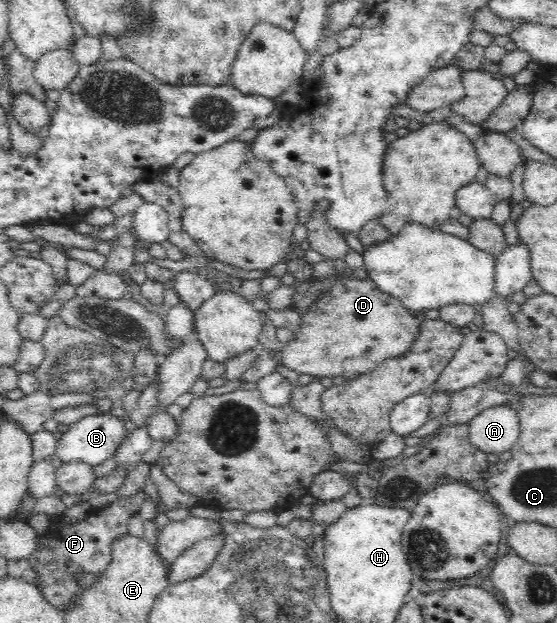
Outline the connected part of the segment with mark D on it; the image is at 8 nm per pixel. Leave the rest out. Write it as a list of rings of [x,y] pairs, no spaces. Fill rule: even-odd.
[[[341,276],[339,280],[335,280],[335,282],[333,282],[333,286],[331,286],[325,294],[321,294],[321,296],[319,296],[319,298],[317,298],[311,306],[309,306],[309,310],[307,310],[307,312],[304,314],[299,313],[299,316],[301,316],[300,329],[294,332],[293,340],[284,346],[281,353],[280,364],[286,365],[289,370],[295,370],[295,372],[299,374],[311,374],[314,377],[343,376],[345,379],[352,379],[357,375],[365,374],[366,372],[373,370],[377,365],[380,365],[385,359],[390,359],[405,354],[411,348],[411,345],[415,342],[415,339],[419,336],[420,326],[426,319],[424,311],[407,310],[401,304],[399,299],[380,291],[371,279],[367,278],[365,280],[358,280],[353,276],[351,278]]]

